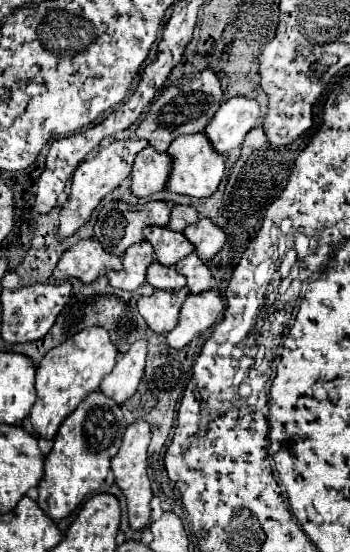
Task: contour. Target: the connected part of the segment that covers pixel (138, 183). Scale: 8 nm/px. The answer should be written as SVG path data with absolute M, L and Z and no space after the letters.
M146 147L142 153L138 153L138 157L136 157L136 161L134 161L132 185L130 185L132 193L134 193L136 197L150 197L152 193L162 191L162 189L166 187L166 183L168 183L168 173L170 173L170 169L172 169L172 163L174 163L174 159L172 159L166 151L160 153L158 149Z

